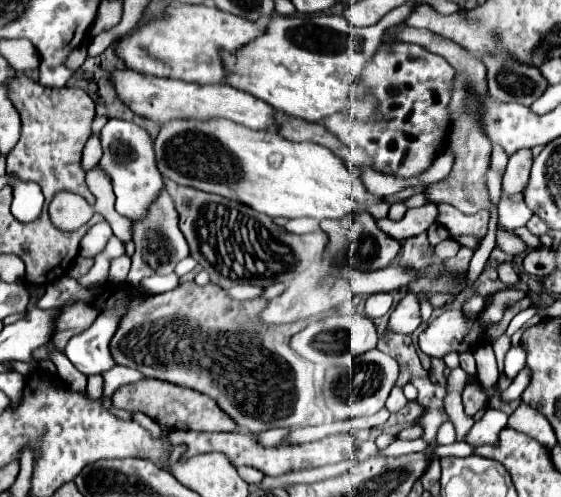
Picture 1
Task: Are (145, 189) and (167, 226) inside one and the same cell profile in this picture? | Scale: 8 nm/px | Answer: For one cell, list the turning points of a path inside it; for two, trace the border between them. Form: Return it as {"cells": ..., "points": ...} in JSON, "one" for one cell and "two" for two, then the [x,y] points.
{"cells":"two","points":[[132,223],[142,222],[143,220],[146,220],[149,217],[150,207],[157,201],[158,195],[161,195],[161,192],[164,189]]}

